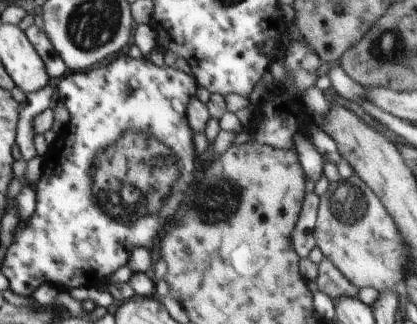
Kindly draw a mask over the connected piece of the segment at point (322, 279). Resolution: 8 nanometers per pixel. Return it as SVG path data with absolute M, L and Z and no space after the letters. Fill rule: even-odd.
M325 257L317 265L317 276L314 280L319 291L327 294L331 300L335 297L356 297L358 288L352 285Z

